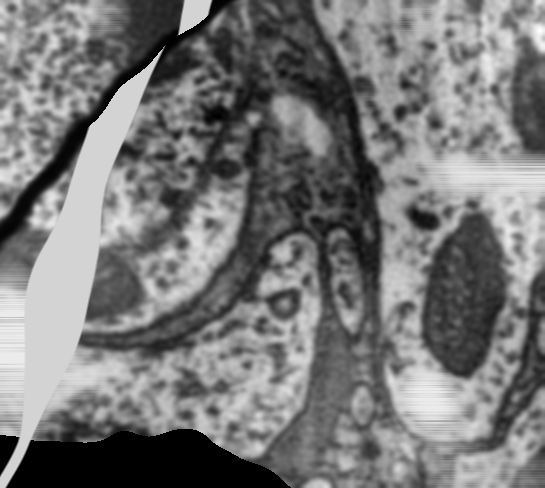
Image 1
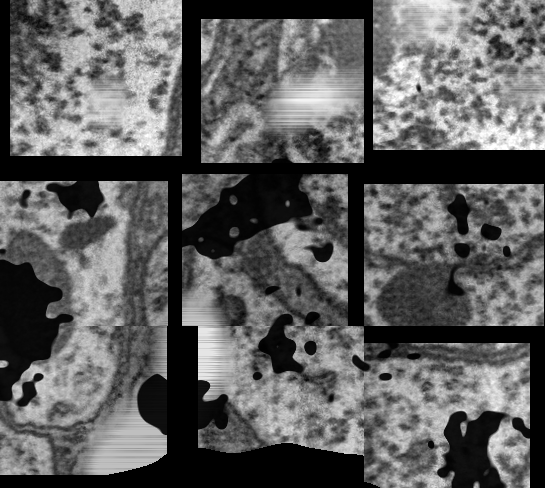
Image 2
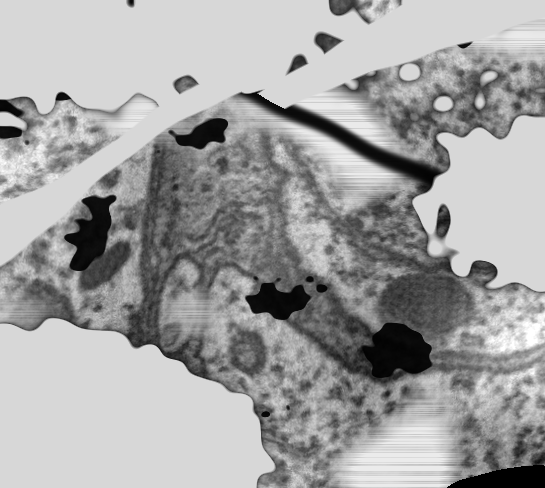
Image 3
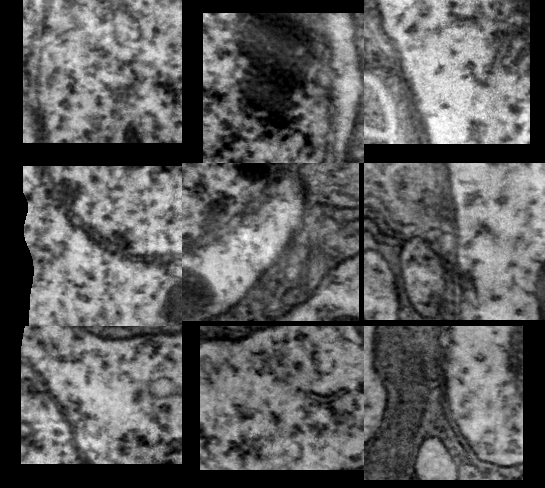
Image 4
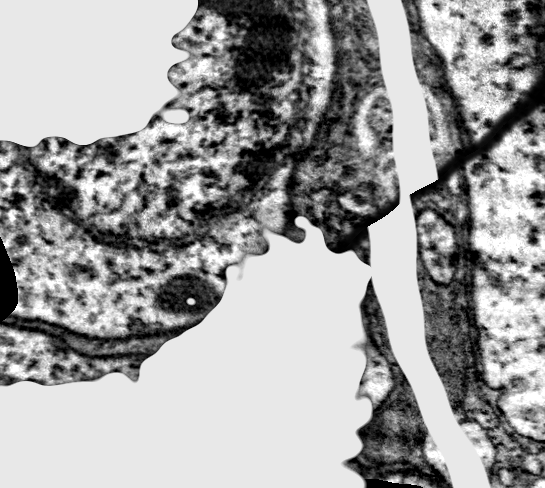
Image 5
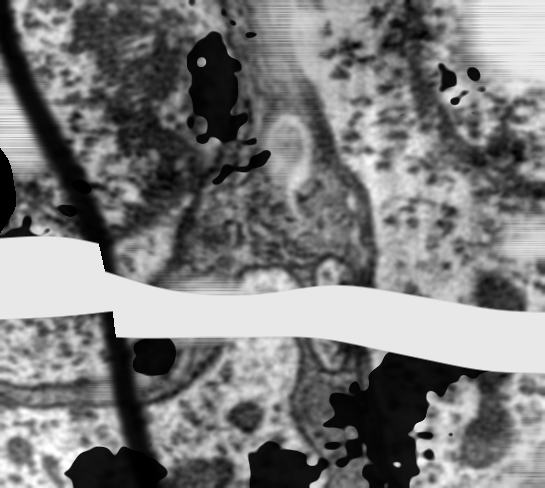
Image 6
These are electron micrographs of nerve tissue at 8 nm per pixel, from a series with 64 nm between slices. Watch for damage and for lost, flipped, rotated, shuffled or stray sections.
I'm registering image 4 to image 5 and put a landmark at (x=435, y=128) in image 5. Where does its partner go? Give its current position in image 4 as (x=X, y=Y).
(x=383, y=117)

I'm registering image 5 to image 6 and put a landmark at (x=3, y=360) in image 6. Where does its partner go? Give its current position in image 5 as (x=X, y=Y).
(x=61, y=289)

